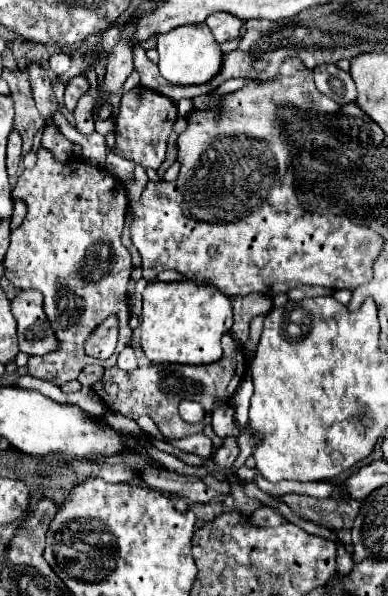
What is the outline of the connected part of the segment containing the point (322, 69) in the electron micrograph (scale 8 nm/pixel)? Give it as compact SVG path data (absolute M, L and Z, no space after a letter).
M319 65L313 69L317 89L339 105L353 103L357 97L353 79L347 71L341 71L337 65Z

